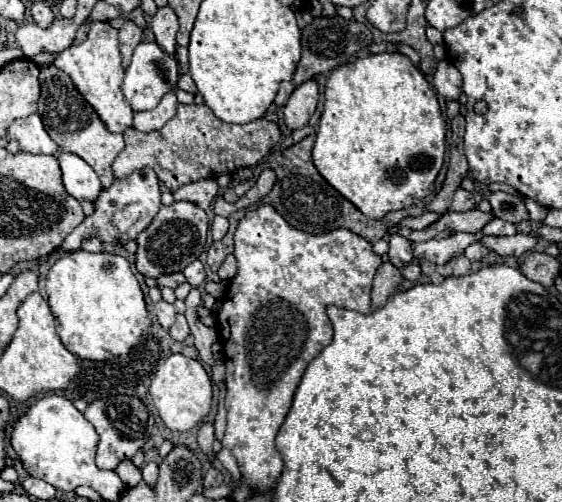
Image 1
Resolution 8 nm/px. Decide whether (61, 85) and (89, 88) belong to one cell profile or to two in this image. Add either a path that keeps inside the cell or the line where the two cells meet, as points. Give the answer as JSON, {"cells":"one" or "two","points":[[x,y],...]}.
{"cells":"two","points":[[53,63],[56,68],[70,76],[78,92],[94,108],[104,126],[110,132],[123,133]]}

